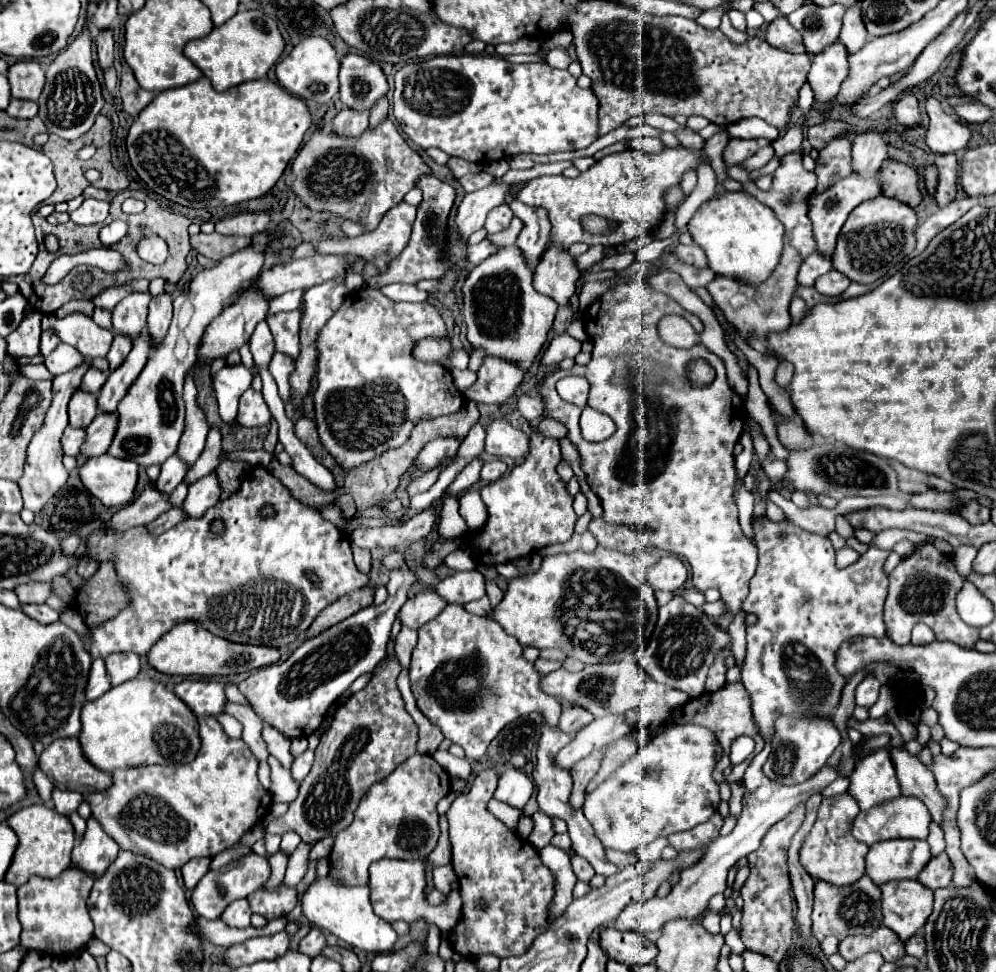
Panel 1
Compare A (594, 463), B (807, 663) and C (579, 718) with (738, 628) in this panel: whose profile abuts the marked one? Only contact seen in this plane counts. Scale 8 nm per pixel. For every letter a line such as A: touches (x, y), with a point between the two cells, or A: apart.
A: touches (732, 620)
B: touches (745, 647)
C: apart

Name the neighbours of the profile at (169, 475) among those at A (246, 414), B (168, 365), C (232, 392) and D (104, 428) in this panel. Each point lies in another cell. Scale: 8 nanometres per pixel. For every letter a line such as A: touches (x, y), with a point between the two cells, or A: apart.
A: apart
B: touches (167, 458)
C: apart
D: apart

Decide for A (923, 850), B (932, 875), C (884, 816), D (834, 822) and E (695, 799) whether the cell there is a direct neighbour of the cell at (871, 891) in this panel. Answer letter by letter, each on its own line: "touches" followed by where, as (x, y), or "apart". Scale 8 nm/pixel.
A: touches (872, 880)
B: apart
C: apart
D: touches (841, 885)
E: apart

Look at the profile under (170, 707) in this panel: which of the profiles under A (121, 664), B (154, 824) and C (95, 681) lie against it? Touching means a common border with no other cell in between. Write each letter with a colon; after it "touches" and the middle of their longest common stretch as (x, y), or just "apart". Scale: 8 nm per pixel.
A: touches (126, 681)
B: touches (168, 765)
C: touches (100, 696)

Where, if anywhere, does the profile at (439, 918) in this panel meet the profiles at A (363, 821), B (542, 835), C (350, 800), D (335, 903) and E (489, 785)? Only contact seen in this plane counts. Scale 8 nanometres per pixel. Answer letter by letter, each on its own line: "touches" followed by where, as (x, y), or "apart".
A: touches (393, 858)
B: apart
C: apart
D: touches (374, 910)
E: touches (455, 925)

